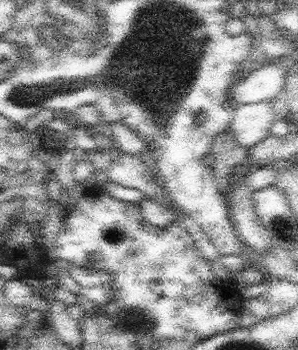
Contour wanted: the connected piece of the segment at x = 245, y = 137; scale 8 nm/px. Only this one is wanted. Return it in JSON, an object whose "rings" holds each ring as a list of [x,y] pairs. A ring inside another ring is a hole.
{"rings":[[[272,101],[257,102],[253,104],[253,110],[251,104],[243,104],[237,112],[235,110],[227,131],[231,131],[236,141],[249,150],[261,141],[272,138],[272,125],[276,118]]]}

